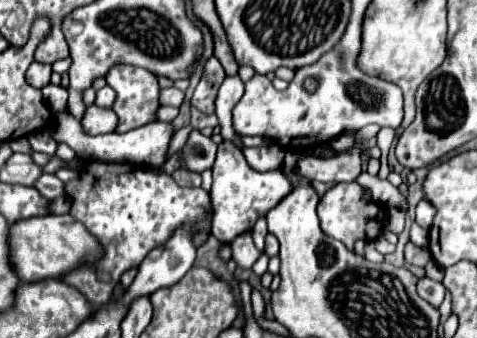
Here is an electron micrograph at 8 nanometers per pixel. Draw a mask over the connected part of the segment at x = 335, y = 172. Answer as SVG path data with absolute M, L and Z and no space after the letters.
M366 125L354 133L354 145L348 151L336 153L332 157L310 157L302 155L296 167L300 177L310 181L322 183L340 183L340 181L354 181L362 171L362 151L364 141L376 137L380 125Z

